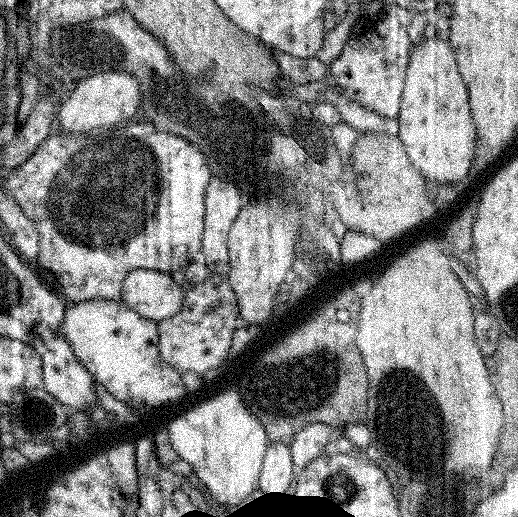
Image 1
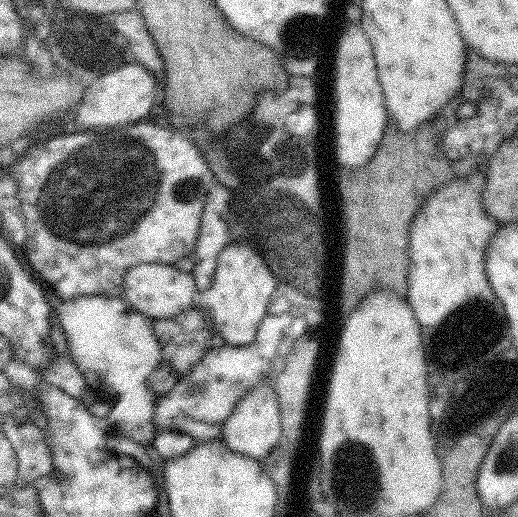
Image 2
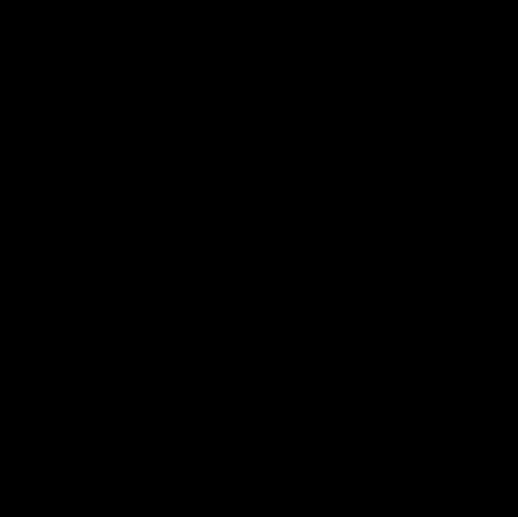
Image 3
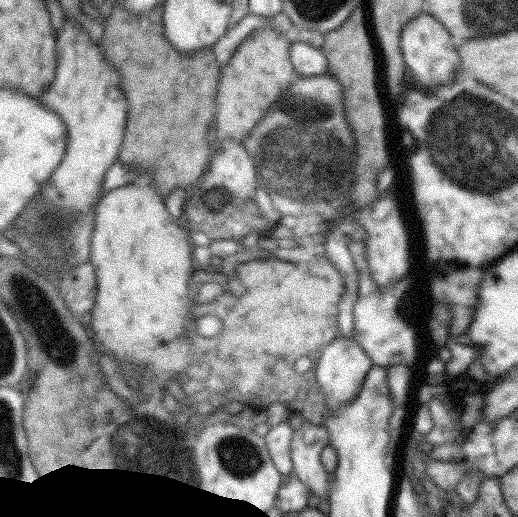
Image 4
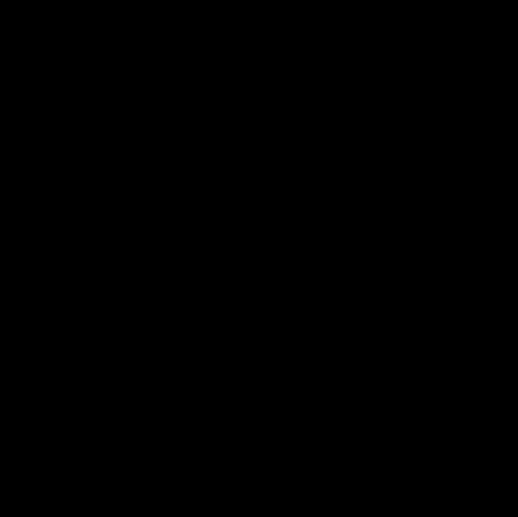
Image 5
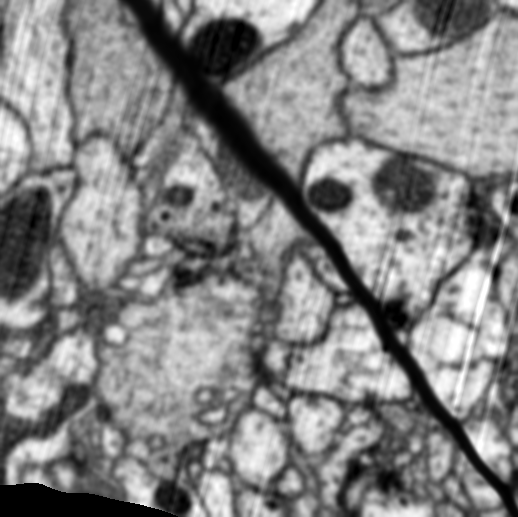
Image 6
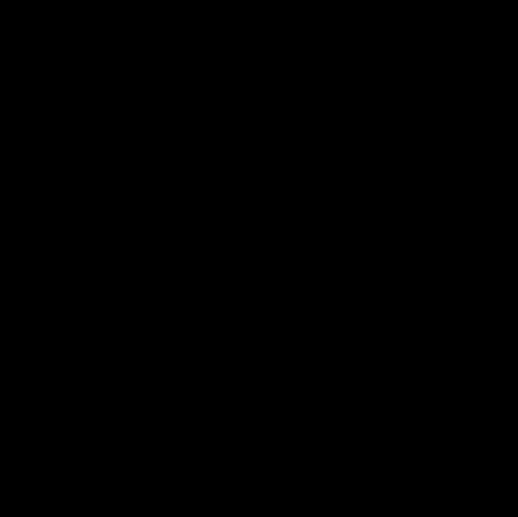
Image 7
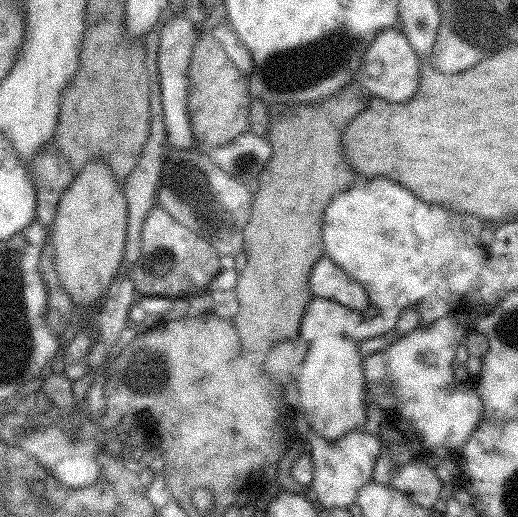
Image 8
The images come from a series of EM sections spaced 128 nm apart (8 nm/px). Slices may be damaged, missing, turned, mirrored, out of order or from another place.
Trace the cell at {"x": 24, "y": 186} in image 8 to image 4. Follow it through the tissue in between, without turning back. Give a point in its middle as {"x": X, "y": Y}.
{"x": 9, "y": 146}

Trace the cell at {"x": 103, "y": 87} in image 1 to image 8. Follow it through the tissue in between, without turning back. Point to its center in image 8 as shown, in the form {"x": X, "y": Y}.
{"x": 400, "y": 79}

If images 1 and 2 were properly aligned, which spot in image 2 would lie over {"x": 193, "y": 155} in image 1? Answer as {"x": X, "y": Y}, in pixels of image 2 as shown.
{"x": 196, "y": 156}

